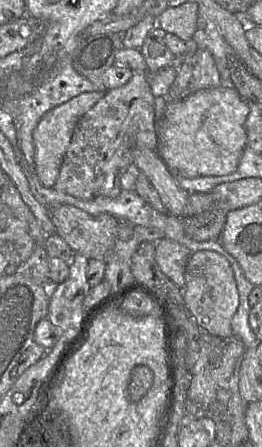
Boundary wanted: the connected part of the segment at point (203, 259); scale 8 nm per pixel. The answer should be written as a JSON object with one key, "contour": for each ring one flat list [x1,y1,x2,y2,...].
{"contour":[[209,250,191,254,182,291,186,307,200,327,223,340,234,335,231,320,239,306,239,293,234,272,224,256]]}

